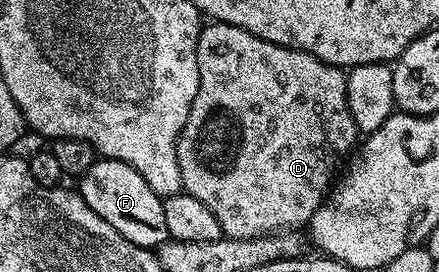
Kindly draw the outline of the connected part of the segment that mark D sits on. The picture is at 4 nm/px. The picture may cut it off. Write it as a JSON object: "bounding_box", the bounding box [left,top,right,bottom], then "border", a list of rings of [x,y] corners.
{"bounding_box":[177,21,359,239],"border":[[[216,21],[202,26],[201,36],[197,42],[197,60],[199,61],[199,93],[195,93],[195,101],[191,105],[181,136],[177,139],[177,160],[184,194],[195,197],[195,201],[203,201],[203,205],[207,205],[207,209],[215,213],[215,221],[219,221],[222,236],[229,236],[232,239],[254,239],[260,235],[272,235],[275,231],[297,229],[308,224],[325,202],[326,194],[343,160],[354,150],[359,139],[358,129],[355,121],[352,120],[351,110],[348,109],[346,72],[335,65],[319,61],[319,57],[306,51],[263,41],[255,37],[255,33],[247,33],[247,29],[239,29],[235,25]]]}

